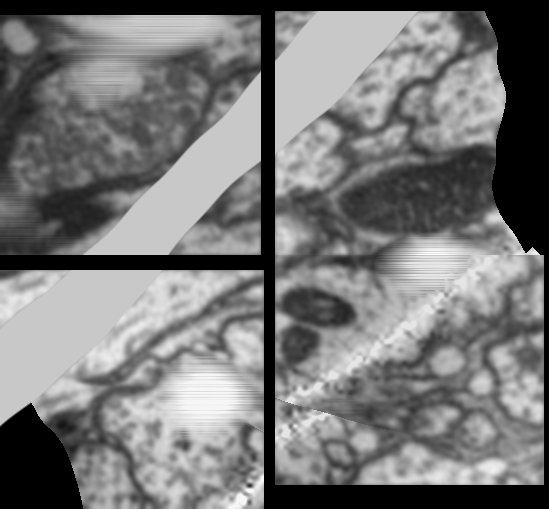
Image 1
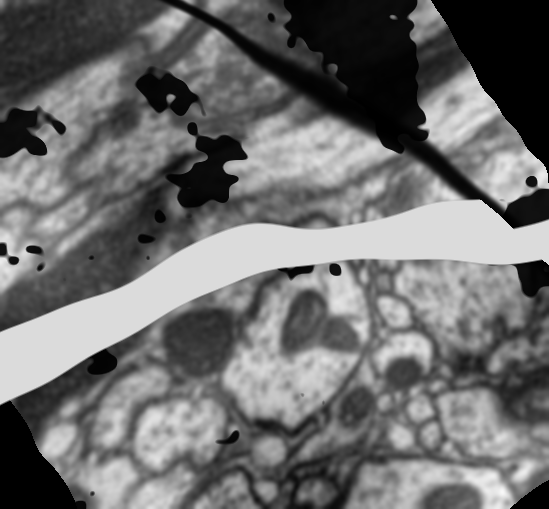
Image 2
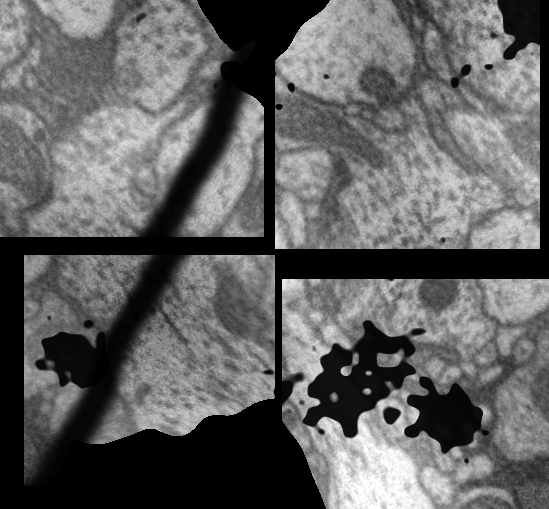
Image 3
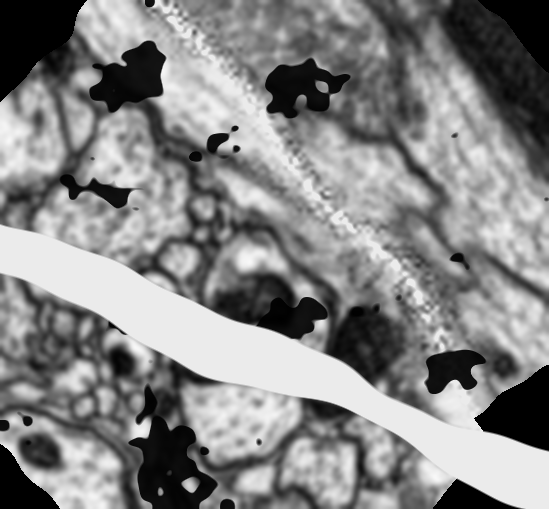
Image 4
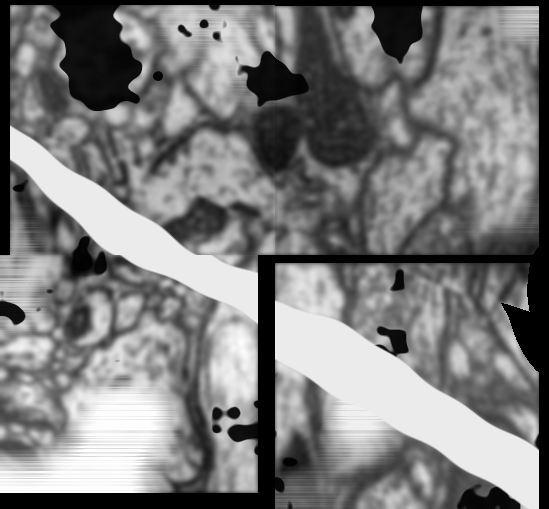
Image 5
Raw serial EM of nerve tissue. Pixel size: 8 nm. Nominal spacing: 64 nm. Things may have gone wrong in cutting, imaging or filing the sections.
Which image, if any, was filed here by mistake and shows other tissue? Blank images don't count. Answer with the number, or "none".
3

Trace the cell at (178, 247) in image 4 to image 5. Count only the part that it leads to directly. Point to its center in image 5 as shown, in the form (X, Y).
(128, 311)

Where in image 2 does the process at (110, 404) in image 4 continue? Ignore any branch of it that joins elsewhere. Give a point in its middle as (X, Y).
(421, 409)

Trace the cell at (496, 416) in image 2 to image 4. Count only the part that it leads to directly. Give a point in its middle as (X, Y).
(80, 374)

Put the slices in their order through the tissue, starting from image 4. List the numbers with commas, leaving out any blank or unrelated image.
4, 5, 1, 2

